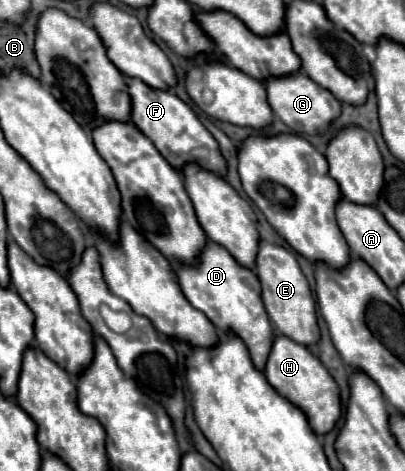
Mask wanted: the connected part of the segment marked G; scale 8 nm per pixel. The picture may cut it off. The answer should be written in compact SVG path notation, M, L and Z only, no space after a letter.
M303 71L281 79L269 79L265 87L273 113L297 135L319 135L331 125L333 119L341 115L341 103L331 93L327 93L327 89L315 85Z

